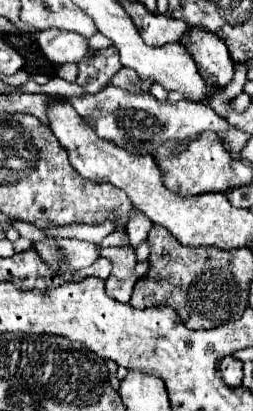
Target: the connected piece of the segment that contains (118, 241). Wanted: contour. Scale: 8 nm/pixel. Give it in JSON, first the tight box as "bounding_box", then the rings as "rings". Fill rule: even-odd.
{"bounding_box":[99,231,128,247],"rings":[[[114,231],[107,235],[99,244],[100,247],[123,247],[128,245],[128,236],[125,231]]]}

